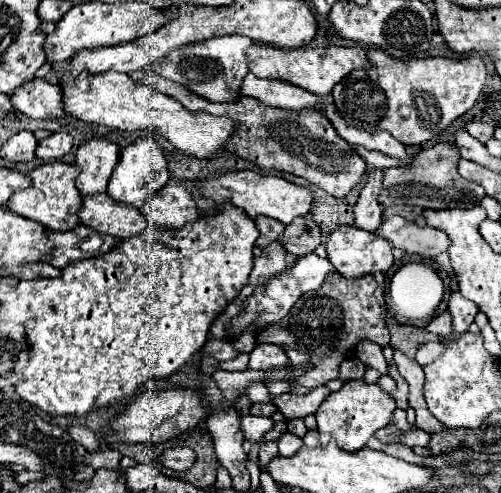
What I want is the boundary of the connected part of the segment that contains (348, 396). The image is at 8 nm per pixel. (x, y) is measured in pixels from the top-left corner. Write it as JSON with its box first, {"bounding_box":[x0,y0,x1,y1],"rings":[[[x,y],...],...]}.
{"bounding_box":[315,380,395,452],"rings":[[[347,380],[341,390],[337,392],[331,392],[323,402],[321,406],[317,408],[315,412],[315,418],[317,418],[317,430],[321,434],[321,446],[327,446],[329,442],[335,442],[341,450],[349,450],[349,452],[355,452],[359,448],[363,448],[367,444],[367,440],[379,430],[379,428],[385,428],[395,412],[395,400],[391,394],[387,394],[379,384],[367,384],[365,380]]]}

